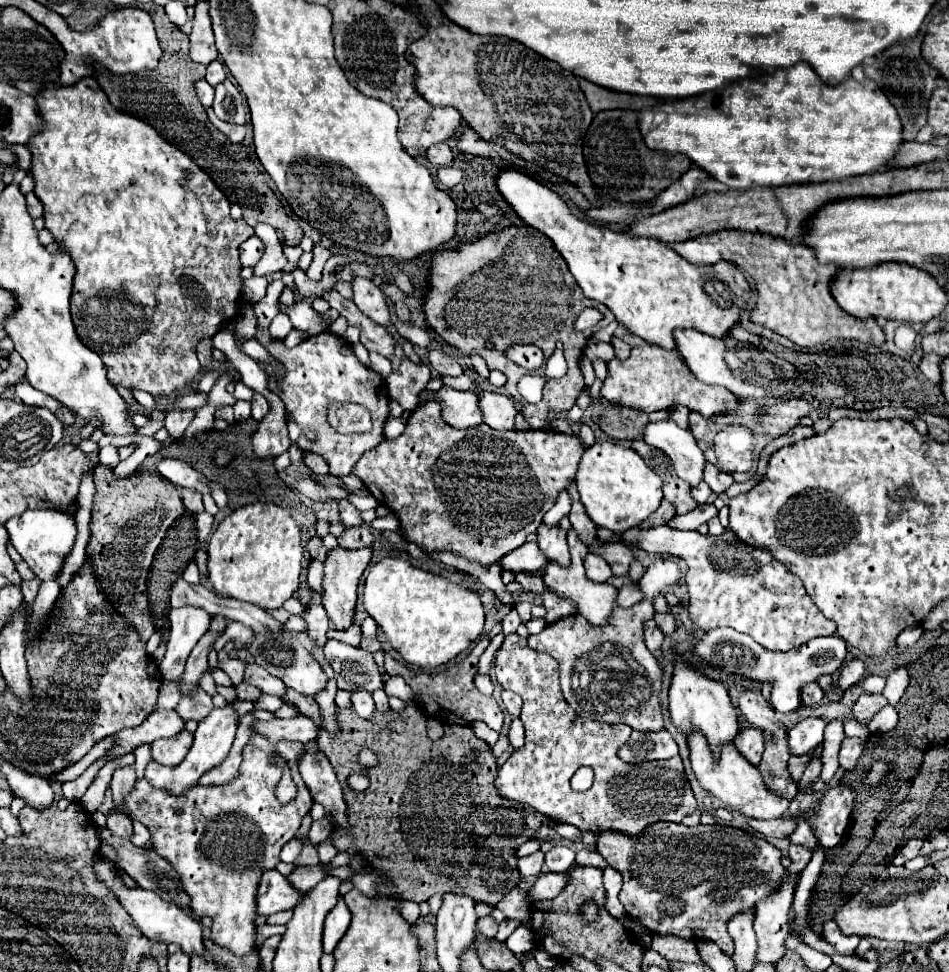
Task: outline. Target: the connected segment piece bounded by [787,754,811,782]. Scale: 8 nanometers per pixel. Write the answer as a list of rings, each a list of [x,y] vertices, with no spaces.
[[[805,754],[805,758],[789,758],[787,762],[787,772],[791,776],[793,782],[799,782],[801,780],[801,774],[803,774],[803,766],[811,760],[811,756]]]

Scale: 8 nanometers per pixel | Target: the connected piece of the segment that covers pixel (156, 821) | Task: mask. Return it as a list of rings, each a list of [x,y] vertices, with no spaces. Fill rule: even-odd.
[[[251,736],[251,740],[243,748],[243,764],[239,774],[223,784],[223,786],[193,786],[181,796],[173,796],[167,790],[151,786],[145,778],[137,780],[133,790],[125,796],[123,806],[125,814],[131,820],[137,820],[145,824],[151,832],[151,844],[153,850],[163,856],[173,870],[179,874],[179,880],[183,884],[183,890],[189,894],[191,902],[189,908],[193,910],[195,916],[209,916],[213,920],[211,926],[211,938],[215,944],[231,950],[233,954],[251,954],[255,952],[255,892],[257,892],[257,882],[265,870],[275,868],[279,862],[279,852],[281,848],[293,840],[295,832],[301,826],[301,820],[309,812],[313,800],[311,794],[301,782],[301,776],[297,774],[297,754],[301,752],[303,744],[301,742],[269,742],[267,738],[261,736]],[[275,754],[281,754],[281,758],[287,760],[289,770],[293,774],[293,780],[299,788],[297,798],[289,804],[281,804],[275,798],[275,786],[283,776],[283,770],[279,766],[271,764],[271,758]]]

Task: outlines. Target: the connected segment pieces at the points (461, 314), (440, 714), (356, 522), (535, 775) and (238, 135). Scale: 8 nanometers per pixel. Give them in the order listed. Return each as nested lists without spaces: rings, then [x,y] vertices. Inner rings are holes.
[[[509,226],[505,230],[491,232],[473,242],[461,244],[455,250],[435,250],[433,262],[429,266],[429,290],[425,294],[423,312],[429,328],[443,336],[445,342],[459,348],[465,356],[481,354],[491,370],[499,370],[507,376],[505,394],[523,406],[521,412],[529,420],[531,428],[551,430],[551,424],[547,422],[549,410],[567,412],[583,390],[579,358],[593,330],[575,332],[573,322],[587,306],[593,306],[603,314],[599,326],[611,324],[615,320],[607,306],[583,296],[581,288],[569,274],[565,260],[561,254],[557,254],[553,242],[549,242],[545,234],[533,230],[531,226]],[[545,262],[557,262],[561,276],[549,276],[545,268],[549,264]],[[557,340],[563,342],[569,370],[563,378],[547,378],[543,386],[543,400],[539,404],[529,404],[517,392],[517,382],[525,374],[545,376],[545,366],[537,370],[525,370],[507,360],[505,350],[511,344],[535,344],[543,350],[547,360],[555,350]],[[487,342],[493,344],[491,352],[485,352]]]
[[[481,636],[477,646],[467,654],[467,658],[459,664],[453,664],[441,672],[431,672],[431,670],[411,670],[409,666],[393,660],[387,652],[385,652],[385,670],[389,676],[403,676],[407,680],[407,684],[411,686],[417,704],[421,708],[421,712],[427,718],[435,718],[441,724],[461,724],[461,726],[471,726],[473,722],[485,722],[489,728],[493,730],[501,730],[503,728],[503,712],[499,708],[499,704],[495,702],[493,696],[485,696],[481,694],[475,684],[473,678],[477,674],[477,662],[479,656],[485,652],[485,648],[489,646],[489,638]]]
[[[349,500],[339,502],[339,514],[341,514],[341,520],[345,526],[361,526],[363,524],[361,512],[353,504],[349,504]]]
[[[517,634],[505,636],[503,646],[497,650],[495,656],[495,678],[505,690],[513,690],[523,698],[523,710],[519,718],[525,726],[525,746],[513,752],[513,756],[501,766],[497,774],[497,790],[501,792],[501,796],[515,802],[525,802],[559,824],[573,824],[581,834],[585,832],[599,834],[611,830],[635,836],[653,822],[659,820],[681,822],[687,814],[697,810],[697,800],[685,778],[681,756],[673,756],[661,762],[643,762],[641,766],[629,766],[627,762],[621,762],[617,758],[617,746],[625,742],[625,736],[629,736],[631,728],[627,724],[603,724],[577,718],[577,714],[561,694],[557,660],[551,658],[549,654],[531,650],[527,646],[527,638],[521,638]],[[581,766],[593,768],[595,780],[589,790],[575,792],[569,786],[569,780]]]
[[[205,108],[205,112],[207,112],[209,120],[213,122],[213,126],[215,126],[215,128],[219,128],[219,130],[221,130],[221,132],[231,140],[231,142],[243,142],[243,138],[245,138],[245,126],[227,124],[227,122],[219,120],[211,108]]]

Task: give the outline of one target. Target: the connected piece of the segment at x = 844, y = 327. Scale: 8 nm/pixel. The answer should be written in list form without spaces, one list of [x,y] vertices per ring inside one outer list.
[[[719,230],[713,234],[701,234],[689,242],[671,244],[671,248],[683,258],[695,264],[713,264],[719,260],[729,260],[735,266],[749,272],[757,288],[757,304],[751,310],[751,322],[761,324],[789,340],[797,346],[823,344],[833,338],[859,340],[873,346],[885,344],[885,334],[873,318],[853,318],[837,306],[829,294],[829,278],[839,270],[835,264],[819,264],[815,252],[803,242],[791,244],[783,238],[773,238],[769,234],[749,234],[741,230]]]

